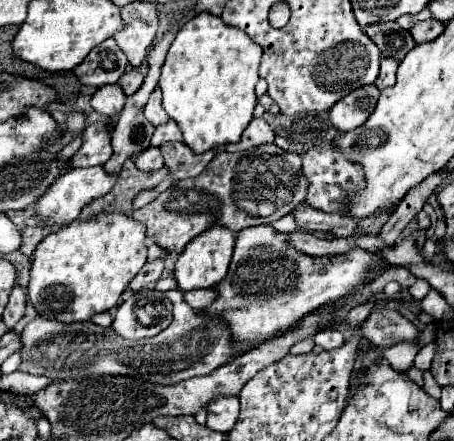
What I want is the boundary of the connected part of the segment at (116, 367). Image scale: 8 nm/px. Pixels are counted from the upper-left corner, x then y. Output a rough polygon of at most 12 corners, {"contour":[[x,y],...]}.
{"contour":[[172,307],[156,337],[30,321],[20,371],[174,385],[228,363],[216,317]]}

